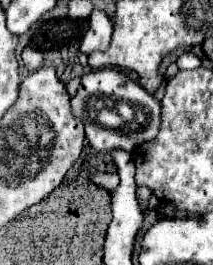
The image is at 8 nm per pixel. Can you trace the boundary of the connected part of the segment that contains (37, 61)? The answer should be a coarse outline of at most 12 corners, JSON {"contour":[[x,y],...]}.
{"contour":[[26,47],[22,61],[28,71],[42,67],[42,53]]}

